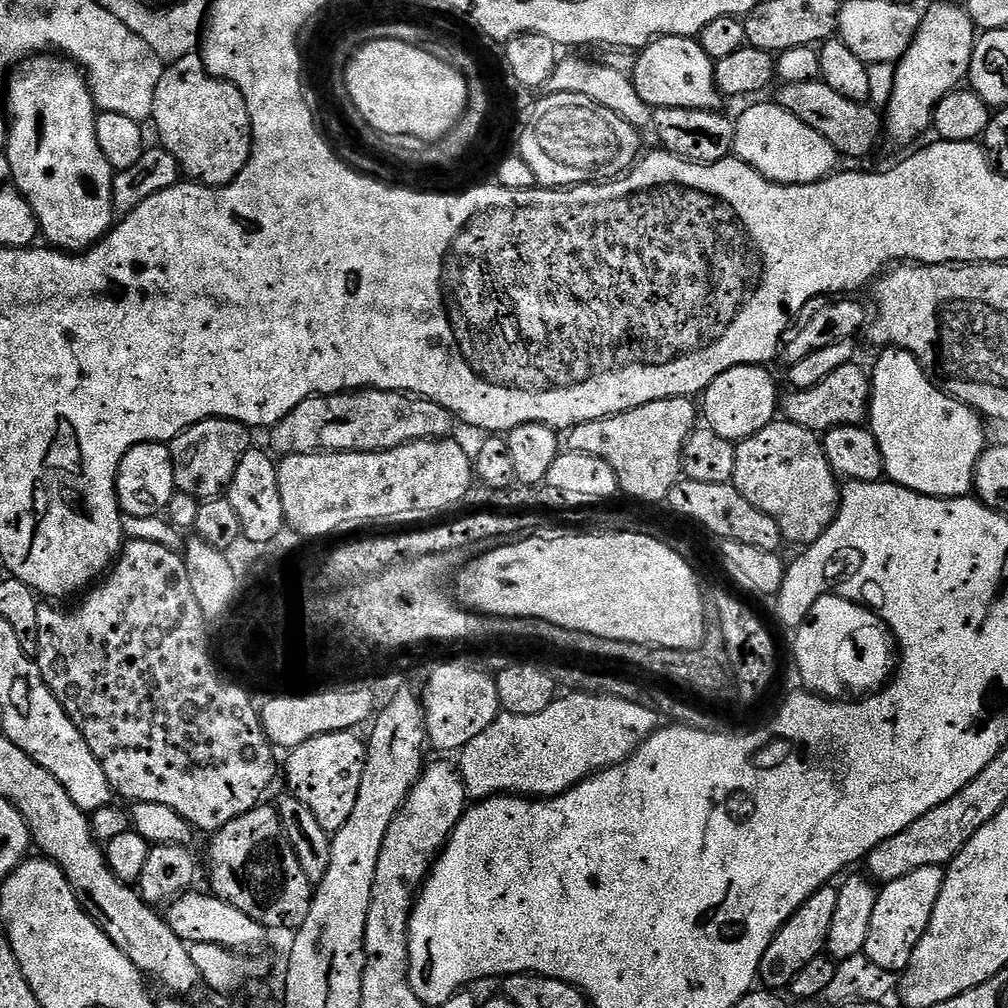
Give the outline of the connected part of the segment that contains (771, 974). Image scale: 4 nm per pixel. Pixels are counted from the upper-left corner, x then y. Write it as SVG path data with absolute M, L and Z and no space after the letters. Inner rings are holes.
M835 887L820 888L810 899L792 915L778 930L778 934L766 946L766 954L762 954L760 963L759 983L768 990L784 990L792 985L798 970L803 970L814 957L825 951L828 942L830 922L834 918L834 906L836 905Z

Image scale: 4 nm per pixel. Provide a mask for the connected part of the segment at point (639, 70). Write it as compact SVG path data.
M662 36L635 57L630 73L634 86L651 108L689 108L711 112L721 107L722 93L716 87L716 66L702 50L699 39Z

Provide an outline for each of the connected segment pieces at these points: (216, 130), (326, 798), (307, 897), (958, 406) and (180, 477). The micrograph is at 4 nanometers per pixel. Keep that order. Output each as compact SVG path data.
M203 55L178 58L165 67L154 90L150 117L156 123L159 143L178 162L189 181L206 188L222 188L238 178L252 153L252 123L244 95L204 69Z
M355 731L331 732L310 738L310 742L302 742L302 746L291 749L287 753L288 761L282 764L287 791L296 796L298 802L310 806L310 814L314 814L318 826L329 834L346 826L350 813L354 811L354 802L358 802L358 786L362 786L368 745L356 735Z
M261 802L246 814L226 822L218 831L211 833L208 844L208 884L211 895L225 900L230 906L238 906L242 914L250 914L254 922L258 922L265 930L272 928L289 928L295 930L306 922L306 914L310 914L313 881L309 880L306 870L302 870L300 859L290 846L288 835L280 821L280 813L268 802Z
M885 347L884 352L876 360L876 365L870 368L870 379L872 382L872 399L868 402L868 420L870 421L870 430L880 447L880 453L884 459L884 470L887 479L894 484L900 484L903 488L908 488L912 492L920 492L924 496L939 496L941 498L964 498L973 491L974 481L976 479L976 463L980 455L985 450L986 441L984 441L985 421L978 415L976 409L971 408L969 404L963 404L960 400L948 395L939 384L935 383L933 377L924 371L924 368L916 361L912 352L904 348Z
M226 418L203 420L194 426L190 426L182 434L175 436L170 441L170 447L172 449L172 461L174 462L176 491L190 494L201 502L223 497L234 478L234 470L238 470L238 462L242 462L242 454L246 454L248 449L253 447L252 436L253 433L245 424L239 424Z

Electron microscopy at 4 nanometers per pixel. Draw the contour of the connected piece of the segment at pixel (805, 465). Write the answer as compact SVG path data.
M783 418L736 444L732 483L750 506L758 506L762 514L770 514L778 522L778 530L789 545L807 546L822 538L840 510L842 488L826 458L821 437Z

